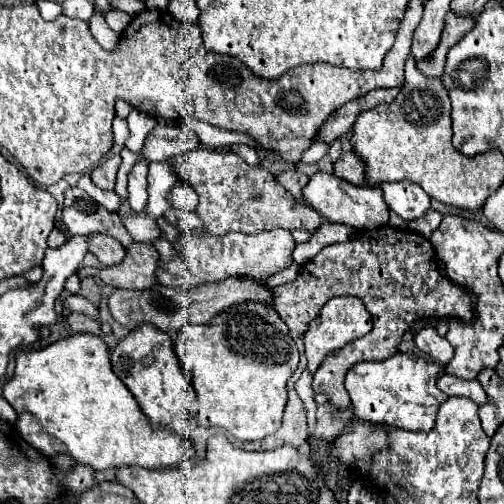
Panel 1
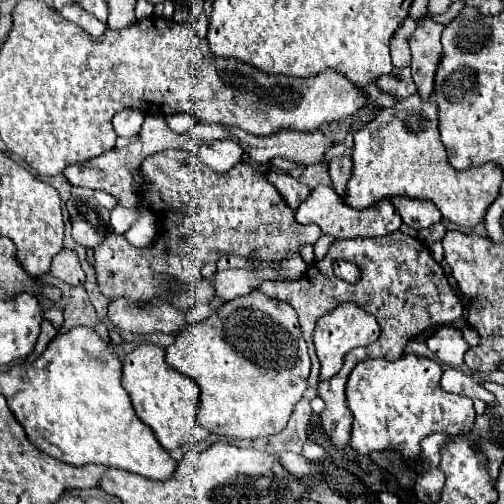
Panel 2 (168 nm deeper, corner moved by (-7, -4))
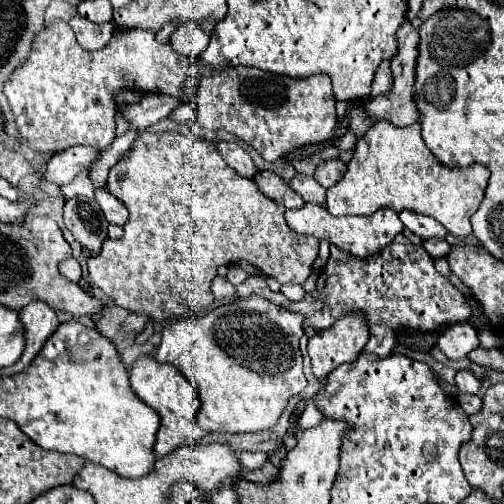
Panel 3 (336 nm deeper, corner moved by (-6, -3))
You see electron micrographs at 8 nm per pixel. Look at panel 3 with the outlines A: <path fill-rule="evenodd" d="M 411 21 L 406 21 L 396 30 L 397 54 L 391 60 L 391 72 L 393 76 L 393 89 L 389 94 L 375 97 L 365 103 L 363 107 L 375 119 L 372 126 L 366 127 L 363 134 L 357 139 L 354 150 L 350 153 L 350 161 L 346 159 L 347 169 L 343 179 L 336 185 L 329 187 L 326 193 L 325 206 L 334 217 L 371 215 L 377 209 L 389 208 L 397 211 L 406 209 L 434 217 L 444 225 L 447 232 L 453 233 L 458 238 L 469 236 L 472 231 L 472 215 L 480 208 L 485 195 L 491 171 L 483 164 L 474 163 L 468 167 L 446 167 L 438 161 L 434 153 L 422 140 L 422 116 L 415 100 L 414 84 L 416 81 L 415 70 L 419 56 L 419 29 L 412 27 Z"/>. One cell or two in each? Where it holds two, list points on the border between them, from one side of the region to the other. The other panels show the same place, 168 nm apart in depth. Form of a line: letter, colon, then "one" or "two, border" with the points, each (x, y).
A: two, border (375, 121), (385, 119), (398, 126), (420, 122)

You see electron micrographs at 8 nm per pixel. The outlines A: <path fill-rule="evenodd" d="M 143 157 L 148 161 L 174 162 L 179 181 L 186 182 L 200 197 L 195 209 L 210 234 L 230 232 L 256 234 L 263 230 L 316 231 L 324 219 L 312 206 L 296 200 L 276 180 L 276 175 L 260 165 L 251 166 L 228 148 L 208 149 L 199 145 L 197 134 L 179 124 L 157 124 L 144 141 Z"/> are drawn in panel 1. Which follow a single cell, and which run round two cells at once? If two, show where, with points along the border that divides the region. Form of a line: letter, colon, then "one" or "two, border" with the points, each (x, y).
A: two, border (200, 146), (179, 154), (174, 161)

